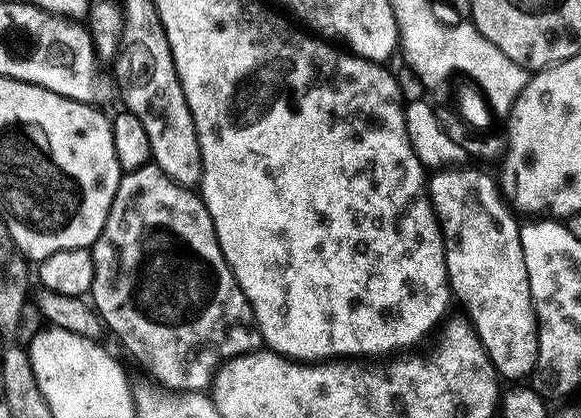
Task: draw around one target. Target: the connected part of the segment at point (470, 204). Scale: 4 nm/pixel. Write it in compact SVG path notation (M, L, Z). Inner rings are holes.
M450 167L434 172L428 178L427 188L433 209L445 235L445 266L449 272L449 287L454 298L465 304L464 312L473 322L491 363L502 378L525 379L537 368L537 312L533 309L533 296L527 275L527 263L523 255L518 233L518 218L514 210L501 202L497 185L481 169Z

